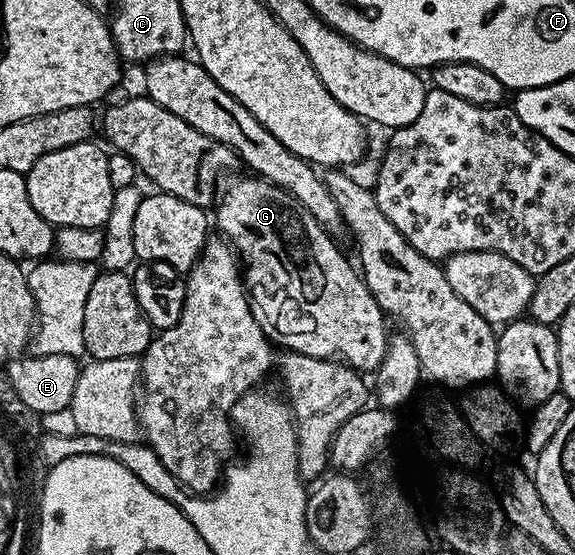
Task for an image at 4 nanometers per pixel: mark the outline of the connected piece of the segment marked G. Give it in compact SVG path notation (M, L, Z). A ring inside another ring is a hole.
M248 178L252 179L238 180L225 195L223 192L219 196L214 207L214 223L220 226L219 234L238 253L239 262L246 272L254 321L269 340L280 342L288 351L315 359L343 361L361 373L375 372L388 348L390 328L384 324L384 310L364 284L363 274L354 266L353 260L351 263L336 248L332 240L335 238L294 196L267 179Z

